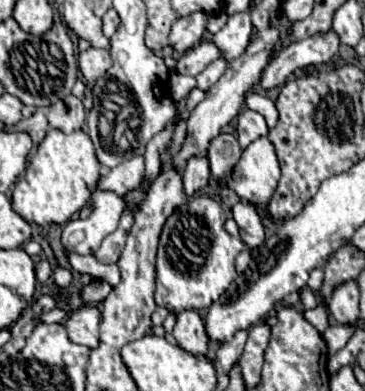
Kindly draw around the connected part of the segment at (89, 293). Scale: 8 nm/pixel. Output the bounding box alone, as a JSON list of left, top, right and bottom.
[81,280,111,304]

